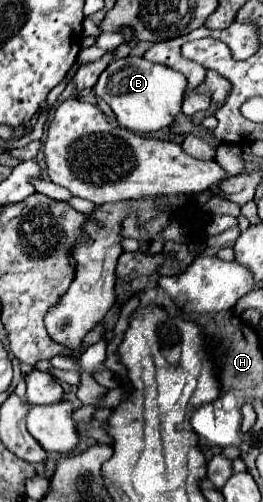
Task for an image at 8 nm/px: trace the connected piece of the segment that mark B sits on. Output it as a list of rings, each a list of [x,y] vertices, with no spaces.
[[[139,56],[113,60],[103,70],[93,88],[95,96],[101,96],[111,106],[119,126],[135,134],[157,132],[171,126],[177,114],[181,114],[185,90],[187,90],[187,78],[183,74],[163,64],[151,64]]]

